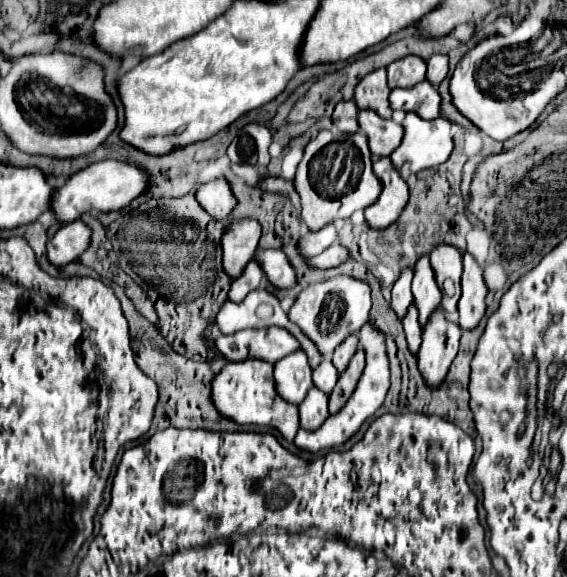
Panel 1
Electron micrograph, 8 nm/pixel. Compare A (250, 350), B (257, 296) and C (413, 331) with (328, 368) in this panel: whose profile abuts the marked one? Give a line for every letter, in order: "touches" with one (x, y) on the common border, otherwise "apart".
A: apart
B: touches (317, 364)
C: apart

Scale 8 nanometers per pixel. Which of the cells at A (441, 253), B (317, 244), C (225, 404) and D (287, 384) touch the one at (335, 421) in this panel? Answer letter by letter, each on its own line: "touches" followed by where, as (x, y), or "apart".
A: apart
B: apart
C: touches (295, 435)
D: apart

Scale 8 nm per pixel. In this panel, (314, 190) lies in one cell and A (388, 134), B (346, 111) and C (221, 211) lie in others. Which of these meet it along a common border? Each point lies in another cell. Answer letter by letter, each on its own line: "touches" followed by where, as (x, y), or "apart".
A: touches (367, 141)
B: touches (344, 132)
C: apart

